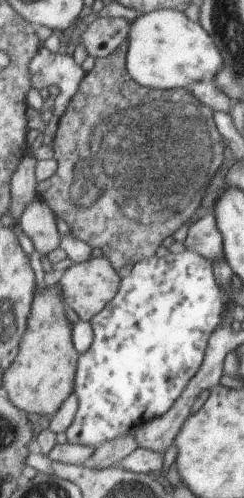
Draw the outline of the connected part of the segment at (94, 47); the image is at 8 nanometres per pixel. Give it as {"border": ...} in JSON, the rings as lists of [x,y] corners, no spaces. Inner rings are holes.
{"border":[[[94,17],[82,33],[81,43],[94,59],[109,57],[129,38],[130,24],[118,17]]]}

